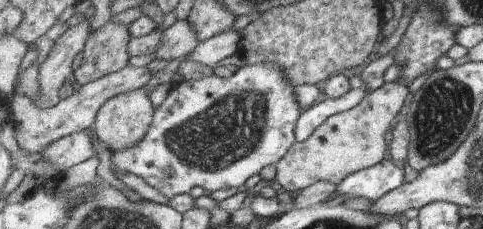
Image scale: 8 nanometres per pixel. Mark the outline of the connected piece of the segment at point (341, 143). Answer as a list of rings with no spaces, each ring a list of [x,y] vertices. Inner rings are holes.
[[[387,82],[373,90],[355,109],[330,117],[304,142],[295,142],[290,152],[278,163],[276,180],[282,187],[298,194],[319,182],[339,185],[355,172],[372,168],[385,161],[389,145],[387,135],[409,99],[409,85]]]

